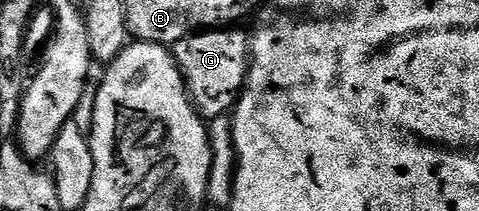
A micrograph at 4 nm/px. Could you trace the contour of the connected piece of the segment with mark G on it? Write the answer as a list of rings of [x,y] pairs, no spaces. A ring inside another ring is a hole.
[[[220,26],[210,30],[200,30],[187,37],[186,40],[179,40],[173,45],[173,55],[176,62],[179,63],[179,68],[183,71],[183,79],[187,81],[187,90],[191,93],[191,102],[195,105],[195,109],[199,112],[204,120],[210,122],[218,116],[226,116],[234,109],[235,104],[239,101],[239,93],[243,91],[243,83],[247,80],[247,72],[251,69],[251,38],[245,31],[242,32],[242,27],[239,26]]]

